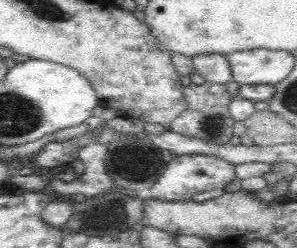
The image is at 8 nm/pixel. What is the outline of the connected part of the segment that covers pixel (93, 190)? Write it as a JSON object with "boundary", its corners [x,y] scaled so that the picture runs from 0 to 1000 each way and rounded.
{"boundary":[[[303,573],[266,601],[263,637],[283,657],[283,698],[222,746],[209,730],[155,738],[168,770],[185,770],[195,798],[236,798],[253,778],[276,778],[286,794],[316,794],[377,774],[391,754],[354,677],[360,593],[343,573]]]}

